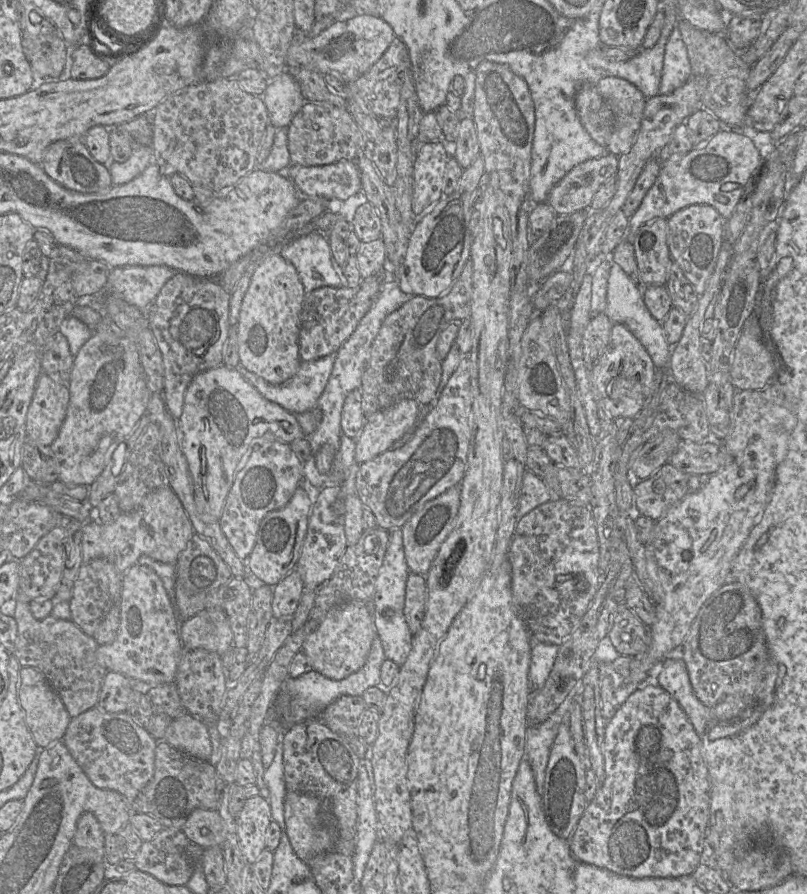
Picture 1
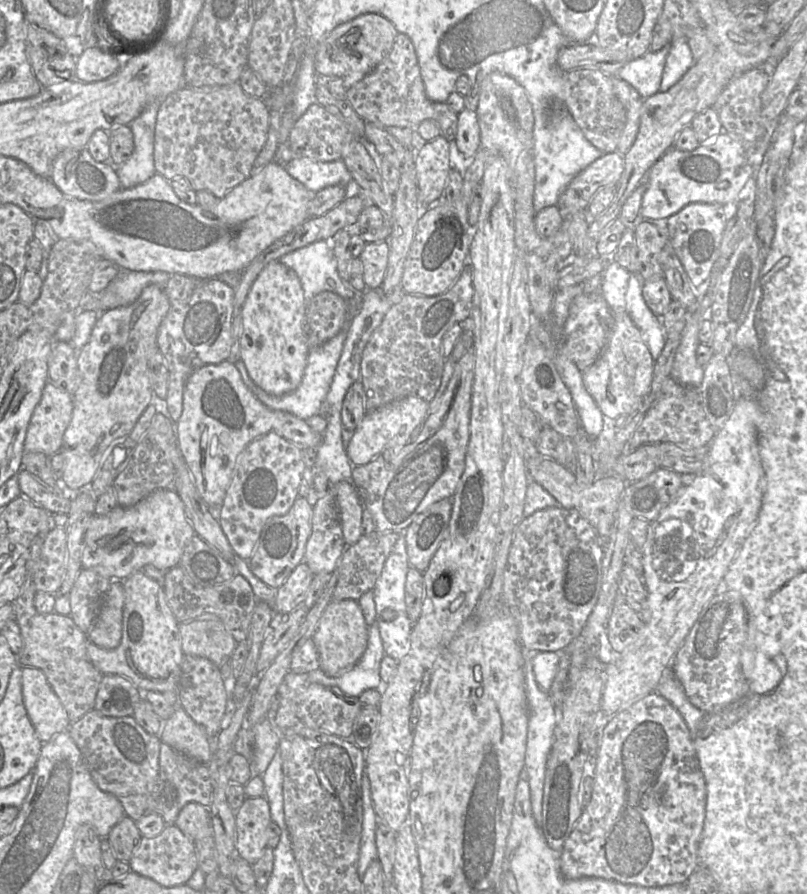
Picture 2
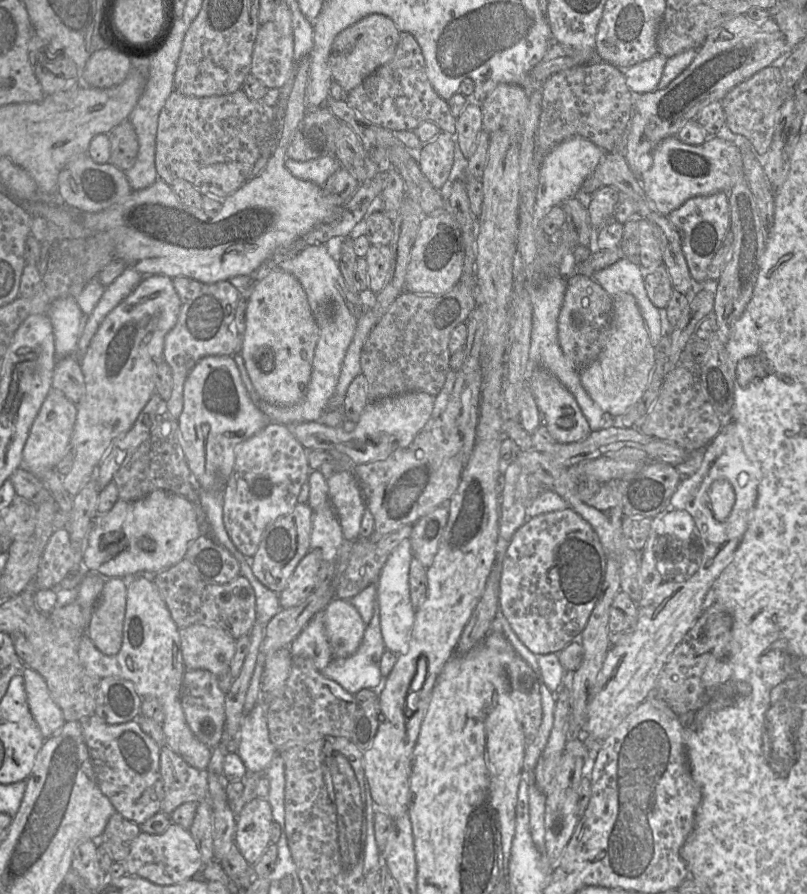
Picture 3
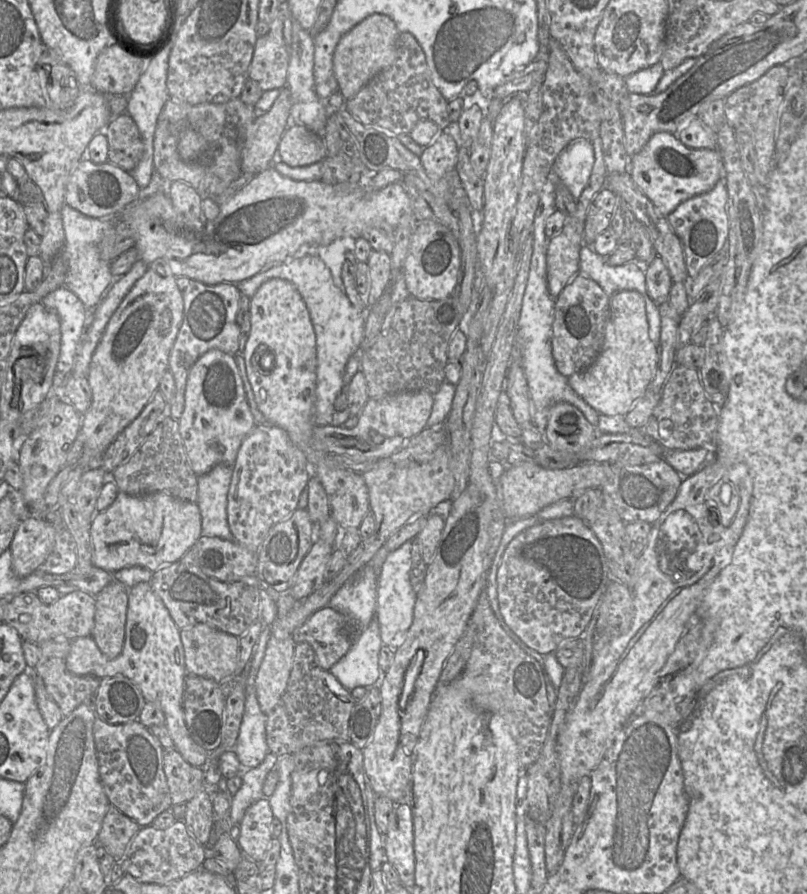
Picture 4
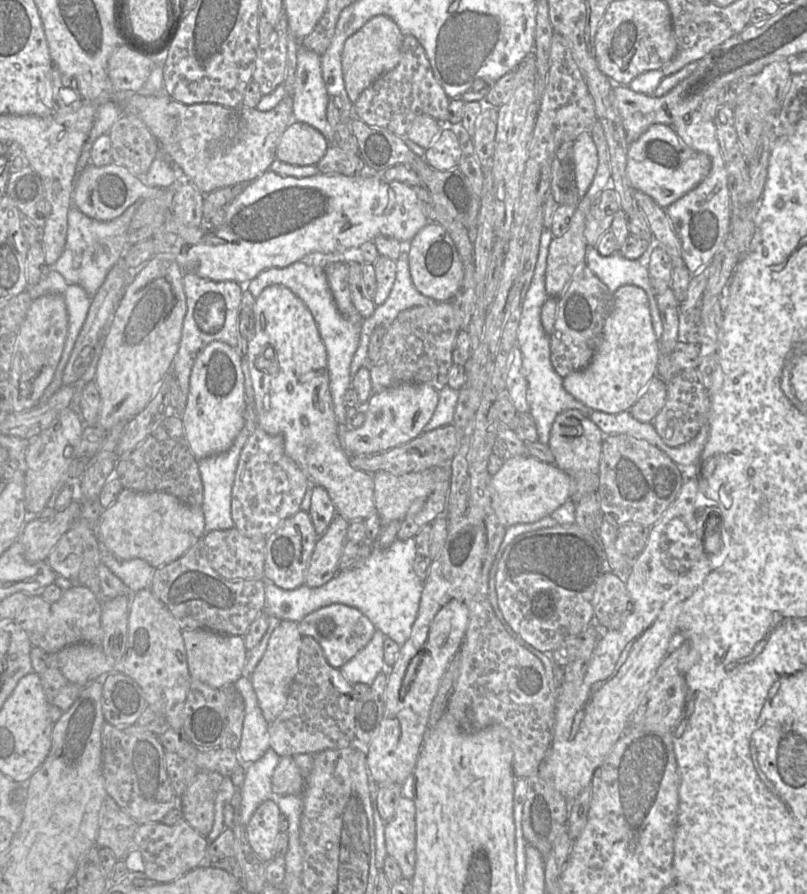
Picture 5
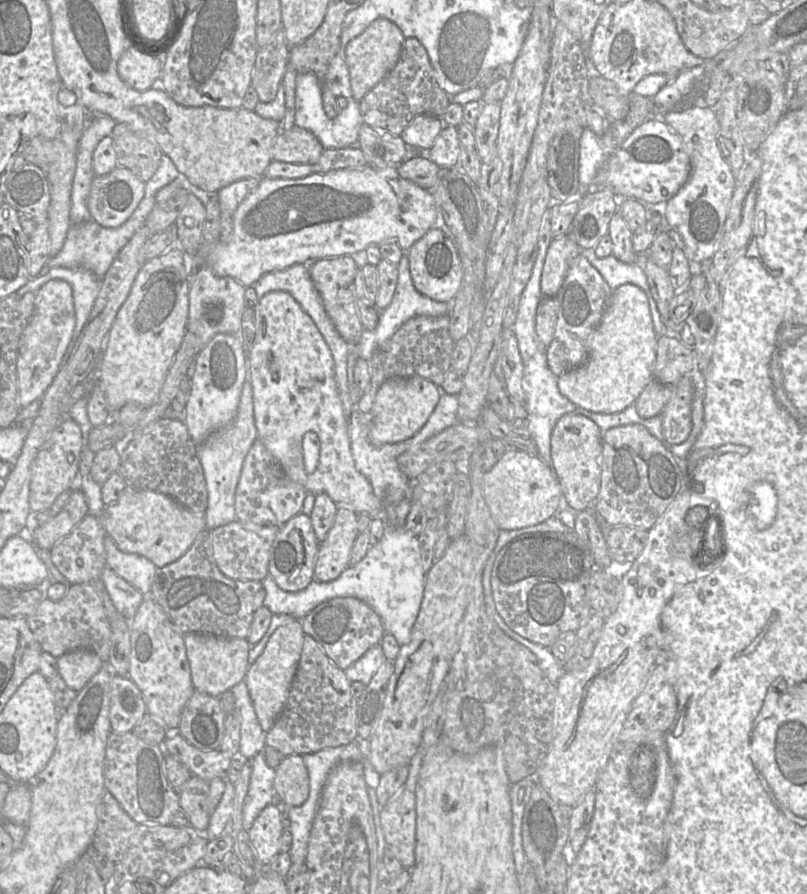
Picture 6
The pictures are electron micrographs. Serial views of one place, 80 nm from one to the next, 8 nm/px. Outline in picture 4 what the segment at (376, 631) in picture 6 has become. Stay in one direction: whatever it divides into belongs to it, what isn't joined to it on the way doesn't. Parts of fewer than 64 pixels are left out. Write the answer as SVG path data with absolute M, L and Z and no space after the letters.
M326 606L316 611L303 625L298 627L293 632L292 638L295 644L301 642L310 644L315 652L318 666L324 670L329 670L349 651L355 642L355 633L350 634L349 628L354 632L358 629L352 619L337 609Z

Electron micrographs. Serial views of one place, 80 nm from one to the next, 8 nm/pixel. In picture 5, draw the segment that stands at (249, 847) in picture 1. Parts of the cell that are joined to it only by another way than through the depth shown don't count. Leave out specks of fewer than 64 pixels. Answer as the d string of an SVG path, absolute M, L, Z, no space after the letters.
M266 800L255 810L245 827L251 848L264 863L274 858L280 814L277 804Z

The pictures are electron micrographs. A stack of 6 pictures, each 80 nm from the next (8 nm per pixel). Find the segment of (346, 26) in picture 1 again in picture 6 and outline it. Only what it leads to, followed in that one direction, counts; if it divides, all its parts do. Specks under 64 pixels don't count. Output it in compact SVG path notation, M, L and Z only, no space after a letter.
M386 18L373 21L363 33L352 39L346 46L346 63L350 75L353 97L361 101L397 64L405 42L400 28Z

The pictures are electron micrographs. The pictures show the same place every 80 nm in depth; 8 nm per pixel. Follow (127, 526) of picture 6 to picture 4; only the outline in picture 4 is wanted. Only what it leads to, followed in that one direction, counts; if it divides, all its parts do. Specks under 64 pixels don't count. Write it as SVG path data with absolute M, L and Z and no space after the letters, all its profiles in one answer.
M119 491L114 502L92 518L92 564L109 573L133 566L155 572L181 559L200 538L201 529L196 502L180 500L167 492L130 495Z

